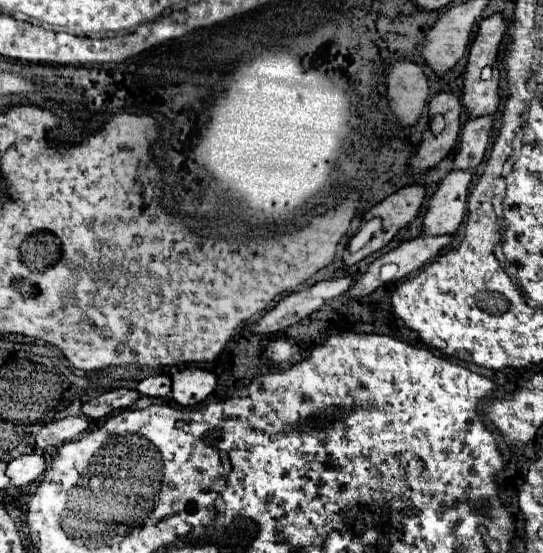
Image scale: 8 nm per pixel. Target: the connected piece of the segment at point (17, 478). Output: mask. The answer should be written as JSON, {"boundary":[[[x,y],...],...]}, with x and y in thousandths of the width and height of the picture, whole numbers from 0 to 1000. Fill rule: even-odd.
{"boundary":[[[53,819],[53,823],[39,823],[24,834],[17,834],[13,855],[20,863],[20,873],[31,881],[46,881],[57,877],[61,870],[68,870],[87,848],[87,830],[79,819]]]}

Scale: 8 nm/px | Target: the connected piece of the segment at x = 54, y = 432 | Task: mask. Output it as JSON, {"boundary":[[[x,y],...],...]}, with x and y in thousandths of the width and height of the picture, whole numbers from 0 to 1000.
{"boundary":[[[120,754],[98,765],[87,765],[72,783],[68,783],[68,808],[87,812],[87,808],[105,808],[127,794],[145,790],[164,776],[164,758],[160,754]]]}

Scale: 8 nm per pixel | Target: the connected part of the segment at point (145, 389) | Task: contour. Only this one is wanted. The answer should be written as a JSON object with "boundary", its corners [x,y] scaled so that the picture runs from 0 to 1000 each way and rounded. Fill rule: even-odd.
{"boundary":[[[308,678],[271,682],[271,685],[256,689],[252,707],[263,714],[278,714],[278,718],[308,718],[315,711],[315,682],[308,682]]]}

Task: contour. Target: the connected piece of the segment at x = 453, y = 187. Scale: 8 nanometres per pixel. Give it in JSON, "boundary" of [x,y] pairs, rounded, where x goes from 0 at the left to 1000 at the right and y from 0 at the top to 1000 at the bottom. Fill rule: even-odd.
{"boundary":[[[834,306],[812,327],[808,342],[790,363],[786,389],[779,392],[783,425],[820,425],[820,421],[838,421],[845,414],[860,385],[856,356],[864,349],[867,324],[871,309]]]}

